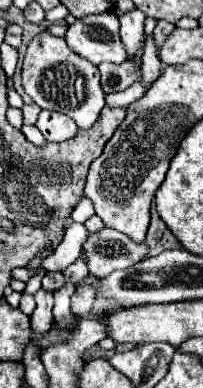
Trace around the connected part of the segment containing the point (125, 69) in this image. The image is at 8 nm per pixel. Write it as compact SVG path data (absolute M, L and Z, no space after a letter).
M140 44L140 50L134 60L122 62L122 64L100 64L100 76L102 76L102 90L106 94L110 92L120 92L130 88L138 80L138 72L142 66L142 54L144 54L144 44Z

